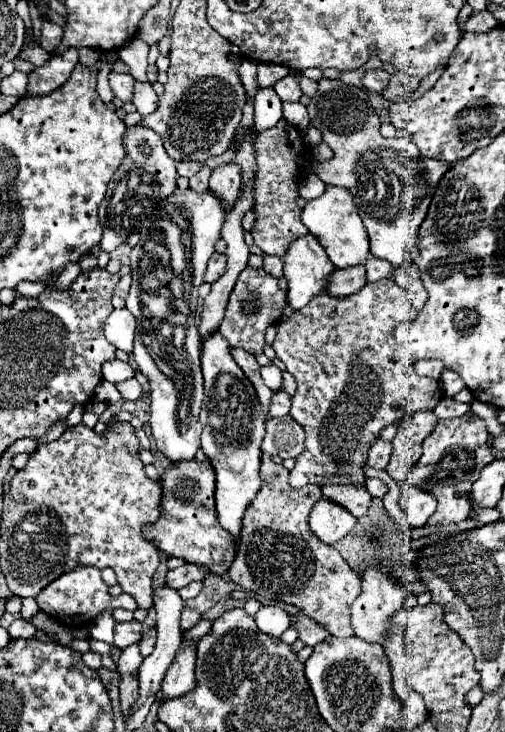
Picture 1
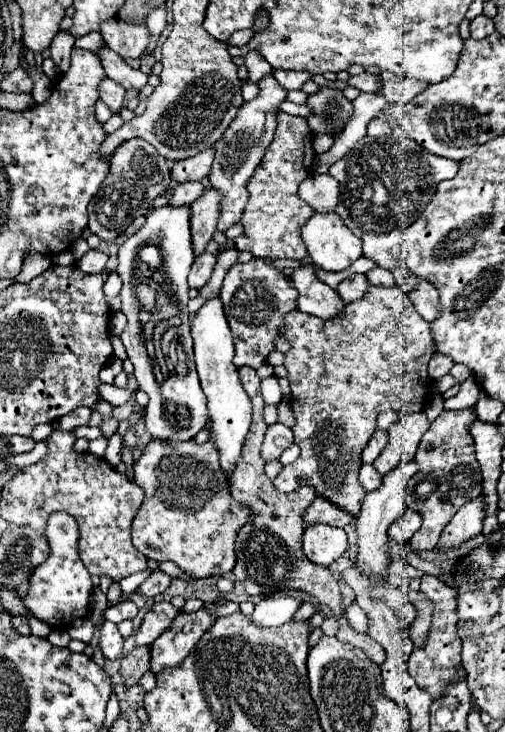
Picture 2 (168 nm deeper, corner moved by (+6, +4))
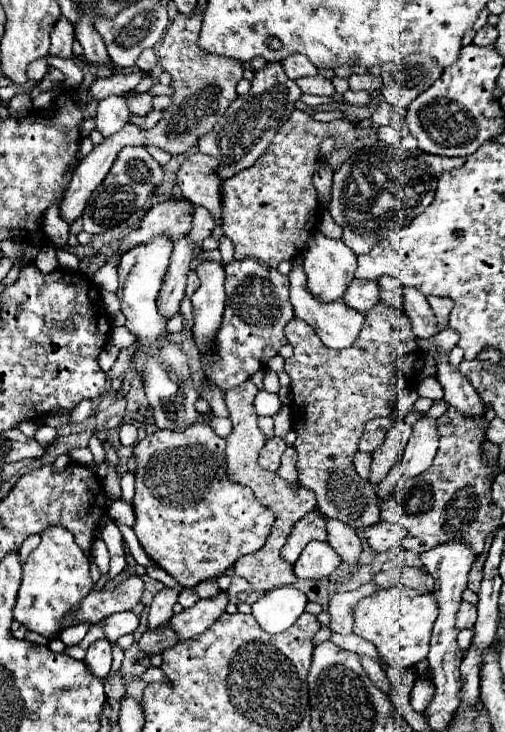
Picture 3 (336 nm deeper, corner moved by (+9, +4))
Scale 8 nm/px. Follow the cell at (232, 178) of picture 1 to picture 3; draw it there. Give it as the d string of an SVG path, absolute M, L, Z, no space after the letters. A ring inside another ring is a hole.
M186 235L186 239L178 239L178 243L174 243L170 265L158 293L158 313L166 319L172 319L180 311L190 261L192 261L192 243Z

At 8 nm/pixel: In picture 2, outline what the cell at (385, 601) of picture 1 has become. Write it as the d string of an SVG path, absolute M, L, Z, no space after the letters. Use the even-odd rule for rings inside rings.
M405 461L401 465L397 465L389 475L383 477L383 485L379 489L375 489L373 493L367 493L361 505L361 511L357 515L357 567L359 571L371 581L389 581L389 543L391 543L391 535L389 535L389 527L393 525L393 521L405 511L407 503L405 503L405 485L407 481L417 473L417 463L415 461Z

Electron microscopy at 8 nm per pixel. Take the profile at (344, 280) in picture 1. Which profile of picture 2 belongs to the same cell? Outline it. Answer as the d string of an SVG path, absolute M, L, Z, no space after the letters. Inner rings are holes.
M353 275L339 283L337 293L345 303L351 303L351 301L357 301L367 291L367 287L369 287L369 281L365 275Z

